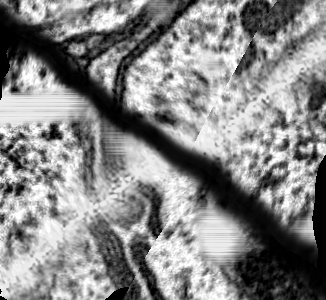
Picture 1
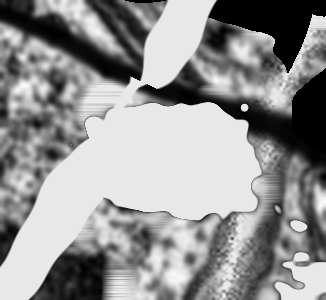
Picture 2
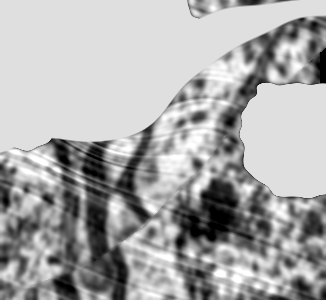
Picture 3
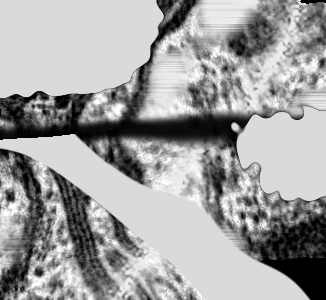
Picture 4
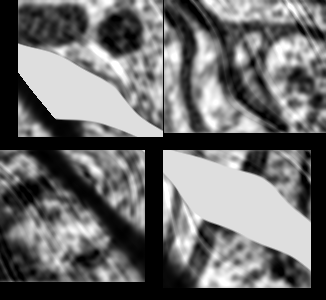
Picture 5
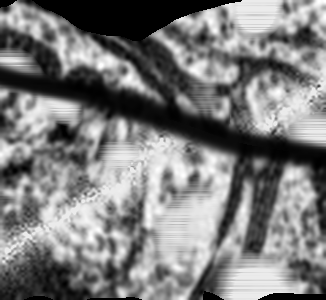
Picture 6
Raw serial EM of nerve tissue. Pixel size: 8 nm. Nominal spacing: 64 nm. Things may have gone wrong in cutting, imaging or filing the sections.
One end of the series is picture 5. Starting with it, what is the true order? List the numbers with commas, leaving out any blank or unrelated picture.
5, 6, 4, 2, 3, 1

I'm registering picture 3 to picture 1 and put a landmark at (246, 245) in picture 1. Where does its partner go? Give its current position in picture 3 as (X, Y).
(231, 299)

